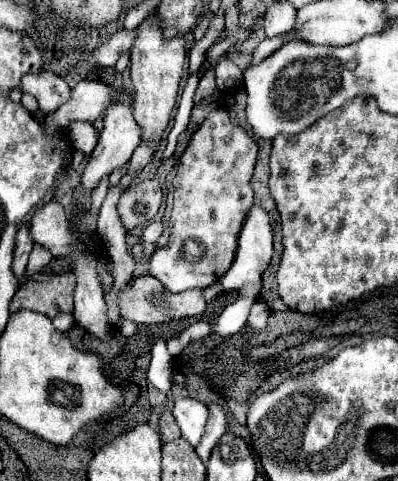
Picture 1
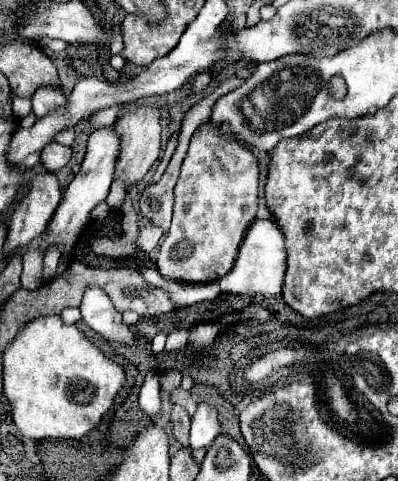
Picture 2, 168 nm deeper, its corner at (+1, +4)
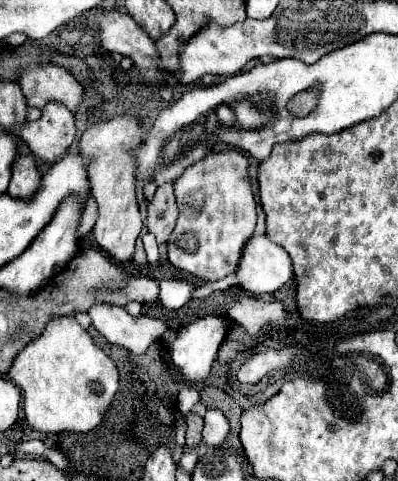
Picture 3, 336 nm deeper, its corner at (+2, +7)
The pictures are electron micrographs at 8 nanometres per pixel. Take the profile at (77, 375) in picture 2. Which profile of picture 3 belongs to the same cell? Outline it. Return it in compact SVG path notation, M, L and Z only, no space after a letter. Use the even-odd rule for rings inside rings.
M67 315L53 317L45 325L43 333L17 353L7 373L7 379L13 379L13 383L21 389L27 425L33 431L45 433L45 435L61 433L61 431L71 431L71 433L91 431L101 423L119 387L119 373L115 363L93 343L91 335L75 321L75 317L67 317Z

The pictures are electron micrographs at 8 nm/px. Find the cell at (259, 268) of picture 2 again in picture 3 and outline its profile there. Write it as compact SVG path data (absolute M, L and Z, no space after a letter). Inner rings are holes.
M253 235L241 255L241 267L235 271L235 285L255 295L275 293L293 277L289 253L267 235Z

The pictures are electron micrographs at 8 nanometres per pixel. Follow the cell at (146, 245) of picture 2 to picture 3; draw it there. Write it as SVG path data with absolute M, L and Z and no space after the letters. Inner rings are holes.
M151 233L143 235L143 245L145 245L145 251L147 251L147 261L149 263L157 263L159 259L159 249L157 249L157 241Z

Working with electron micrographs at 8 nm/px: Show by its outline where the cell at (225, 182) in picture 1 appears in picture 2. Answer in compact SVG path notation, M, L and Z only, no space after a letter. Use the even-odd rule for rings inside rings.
M202 124L182 162L174 188L174 216L158 254L158 272L178 282L216 282L236 262L240 242L256 218L258 160L234 138L220 136L220 128Z

